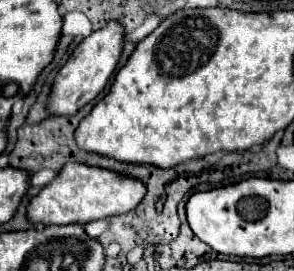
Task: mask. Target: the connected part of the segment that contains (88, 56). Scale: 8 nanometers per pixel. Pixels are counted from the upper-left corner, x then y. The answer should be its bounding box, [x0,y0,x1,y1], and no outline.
[46,23,124,115]

